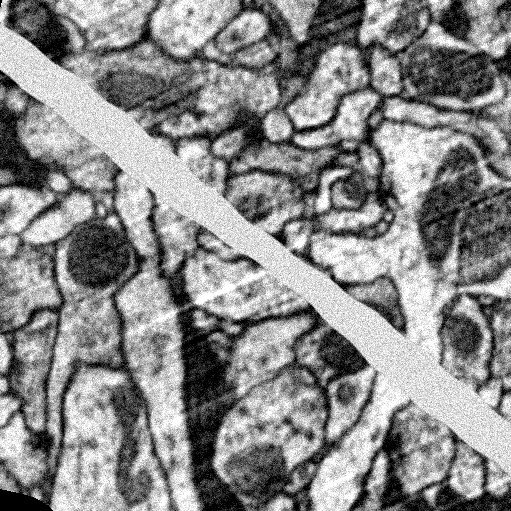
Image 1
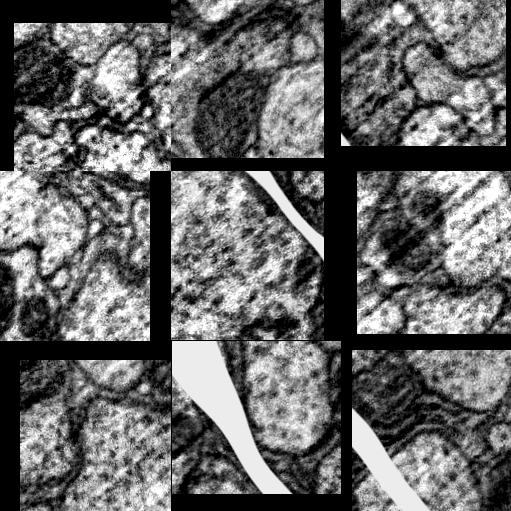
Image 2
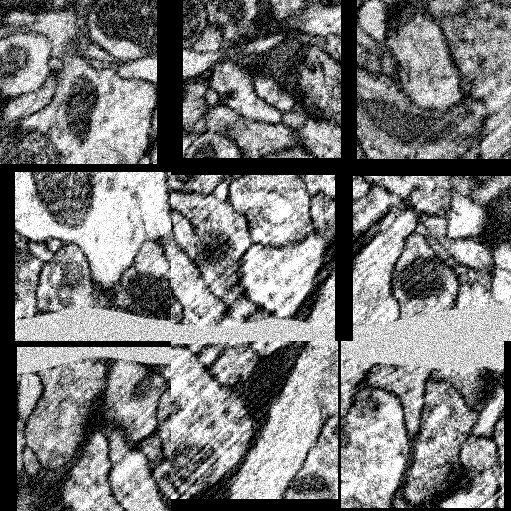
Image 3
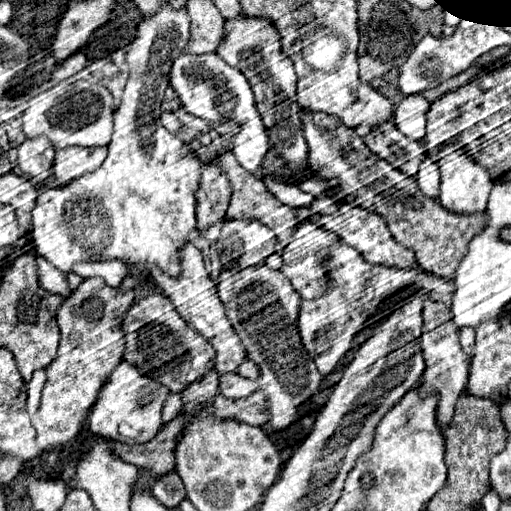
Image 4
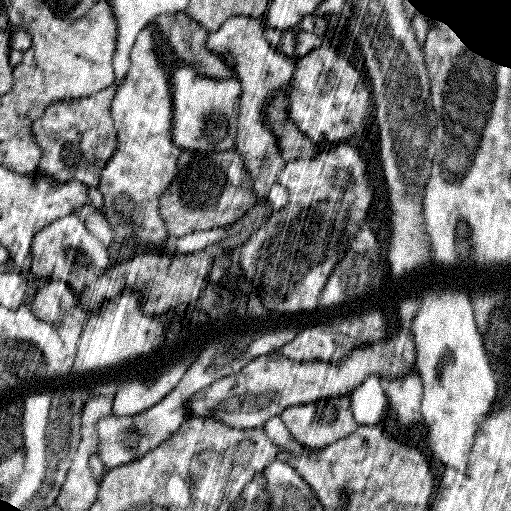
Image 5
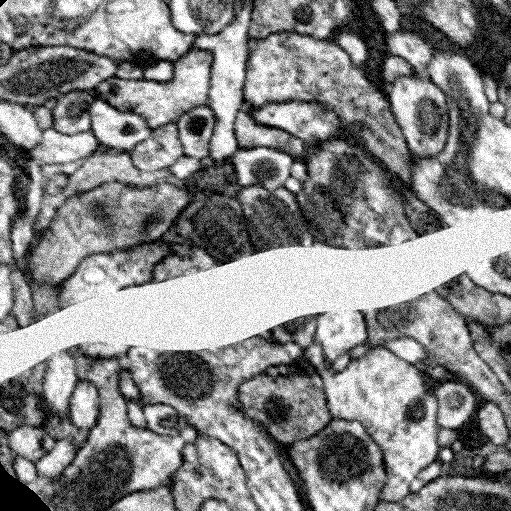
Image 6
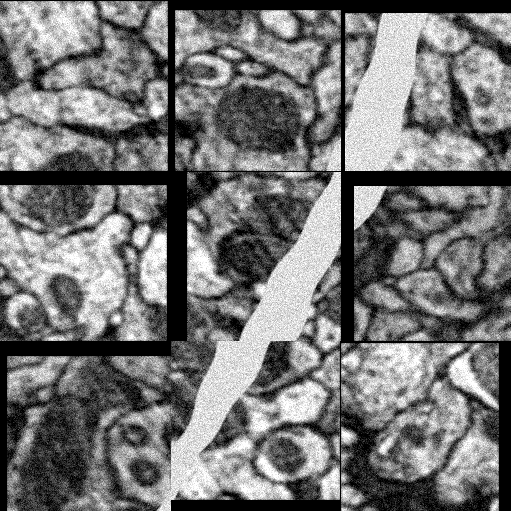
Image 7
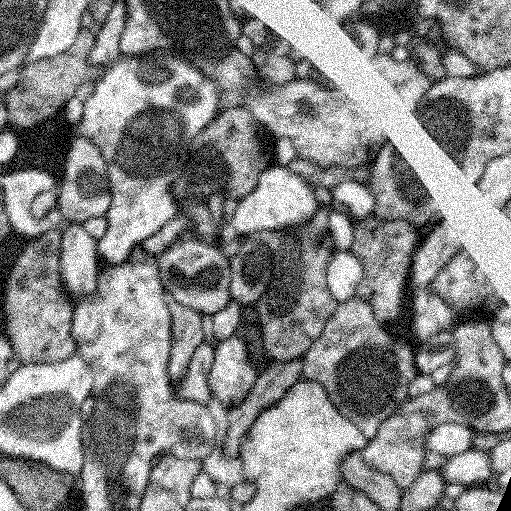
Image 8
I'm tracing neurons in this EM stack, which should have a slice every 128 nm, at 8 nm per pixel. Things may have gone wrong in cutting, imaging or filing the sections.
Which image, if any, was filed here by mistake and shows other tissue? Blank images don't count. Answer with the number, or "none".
2

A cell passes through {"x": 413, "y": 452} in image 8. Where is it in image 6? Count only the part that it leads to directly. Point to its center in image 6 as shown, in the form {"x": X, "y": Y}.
{"x": 110, "y": 463}

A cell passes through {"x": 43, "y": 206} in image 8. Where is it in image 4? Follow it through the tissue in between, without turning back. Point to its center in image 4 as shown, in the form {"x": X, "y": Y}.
{"x": 465, "y": 187}

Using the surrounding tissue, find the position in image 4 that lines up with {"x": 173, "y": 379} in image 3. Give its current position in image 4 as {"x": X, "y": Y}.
{"x": 202, "y": 405}

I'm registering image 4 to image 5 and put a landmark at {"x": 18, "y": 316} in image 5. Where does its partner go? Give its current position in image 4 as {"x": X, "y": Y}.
{"x": 47, "y": 150}

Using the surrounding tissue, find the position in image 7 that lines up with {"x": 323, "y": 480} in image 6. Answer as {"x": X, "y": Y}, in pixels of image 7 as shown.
{"x": 74, "y": 156}

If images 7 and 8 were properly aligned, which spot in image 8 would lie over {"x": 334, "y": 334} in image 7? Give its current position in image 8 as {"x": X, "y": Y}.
{"x": 192, "y": 267}

